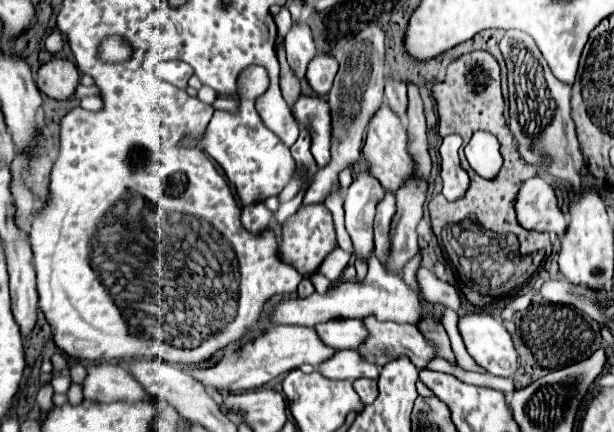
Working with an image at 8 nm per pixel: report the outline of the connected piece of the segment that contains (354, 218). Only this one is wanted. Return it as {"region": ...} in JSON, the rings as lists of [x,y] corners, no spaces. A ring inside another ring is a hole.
{"region":[[[367,170],[345,192],[345,226],[353,240],[355,258],[367,258],[373,250],[373,216],[383,194],[383,186]]]}

